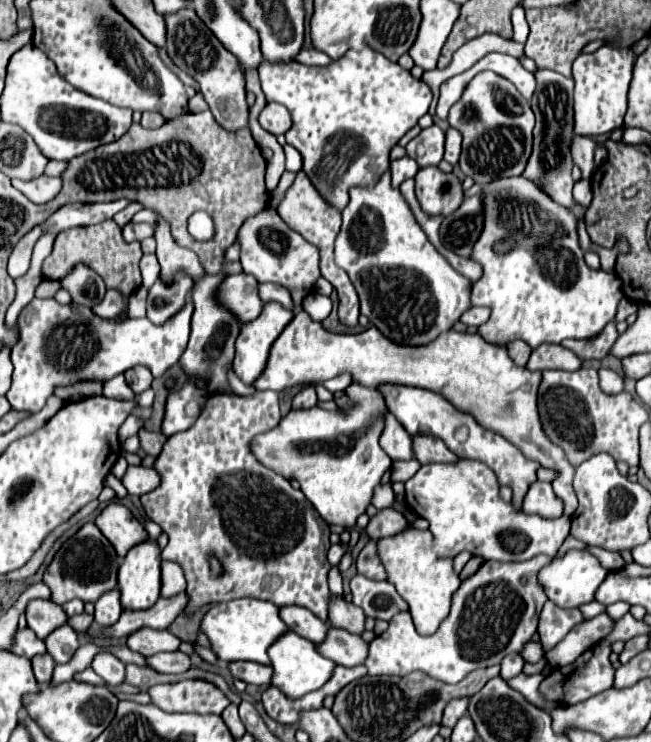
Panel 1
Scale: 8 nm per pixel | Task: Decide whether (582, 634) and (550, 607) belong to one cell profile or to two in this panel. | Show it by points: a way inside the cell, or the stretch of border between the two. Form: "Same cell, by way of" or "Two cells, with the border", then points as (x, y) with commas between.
Two cells, with the border (546, 652), (556, 647), (557, 643), (564, 640), (567, 633), (570, 633), (571, 629), (574, 629), (584, 619)

